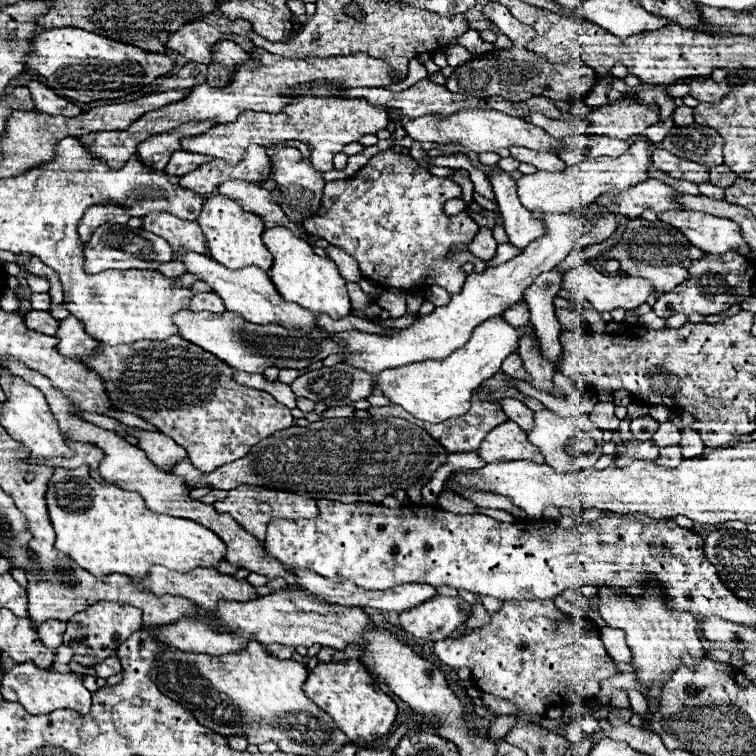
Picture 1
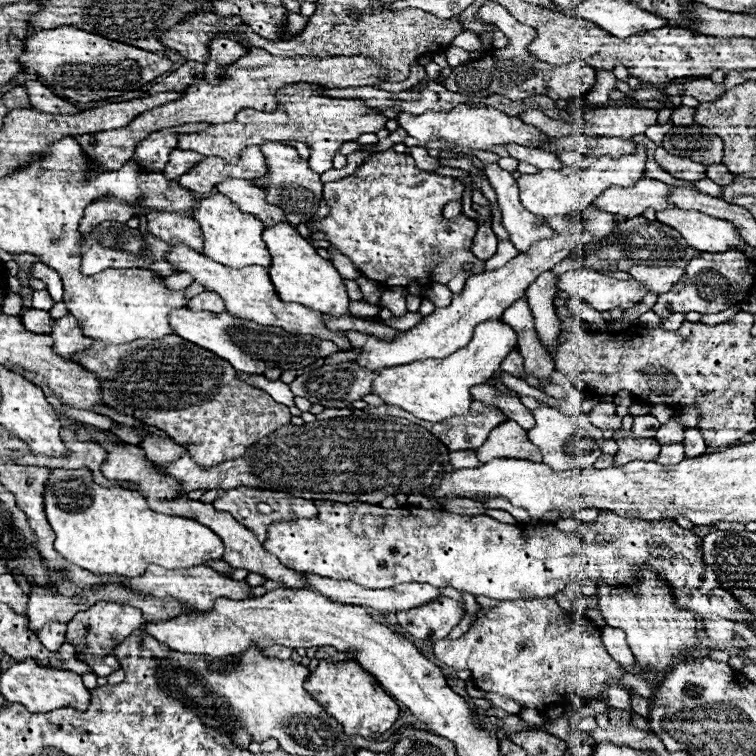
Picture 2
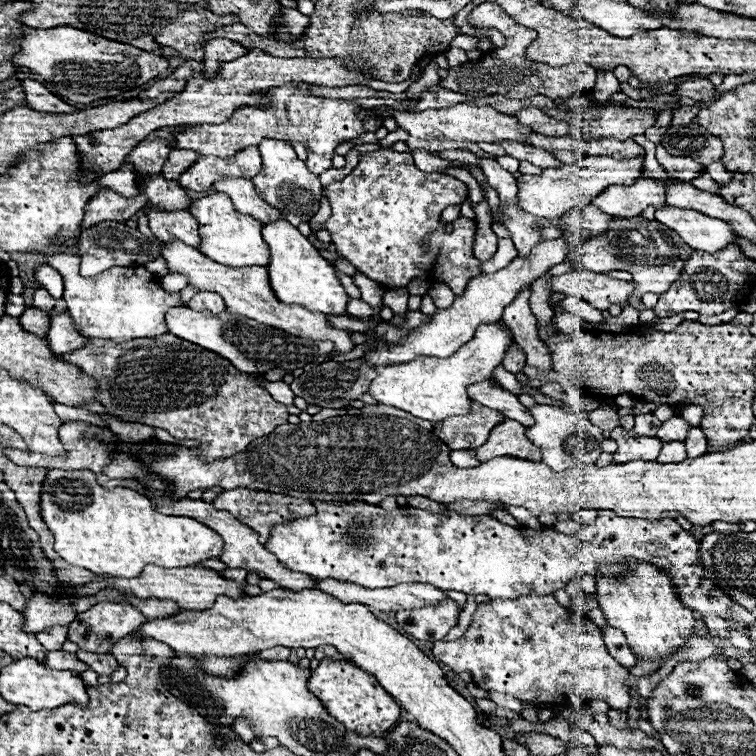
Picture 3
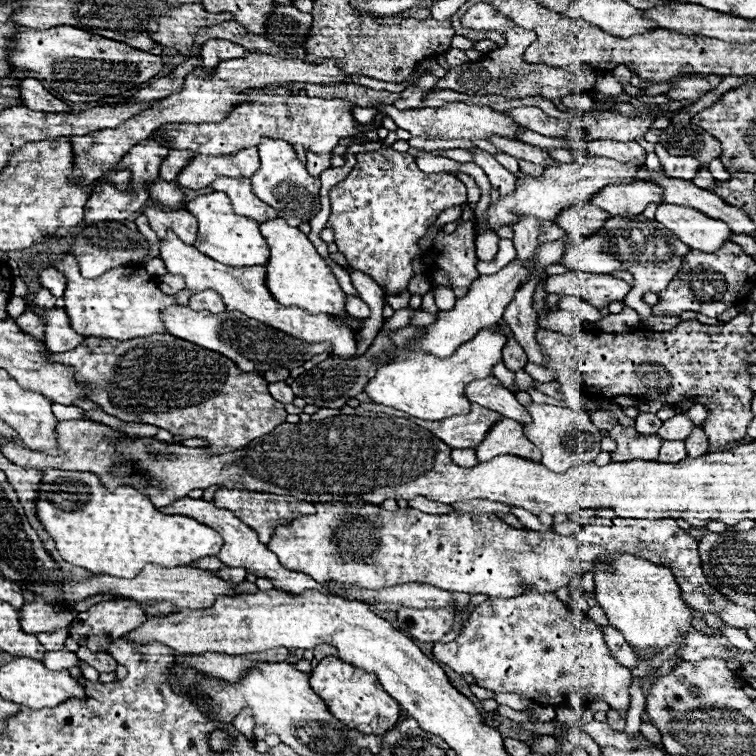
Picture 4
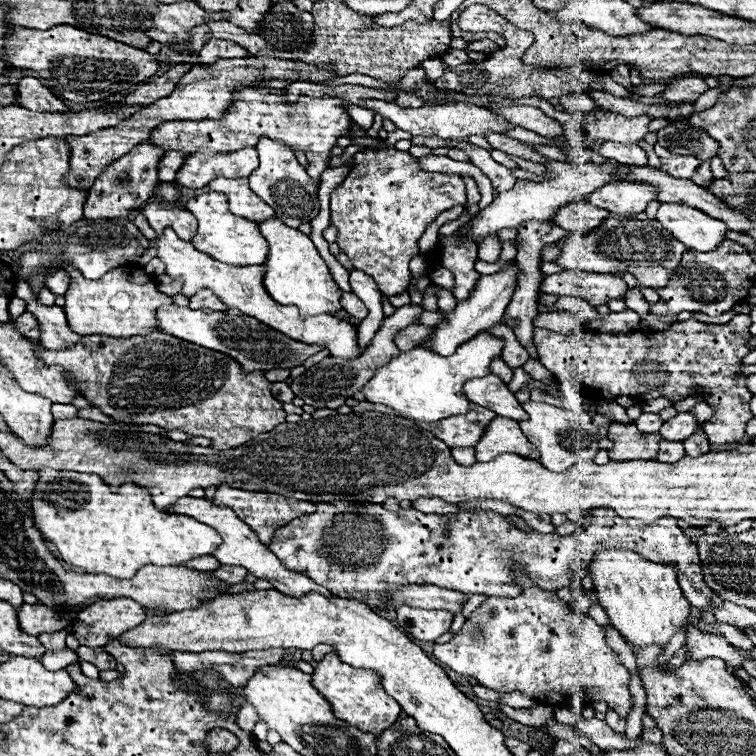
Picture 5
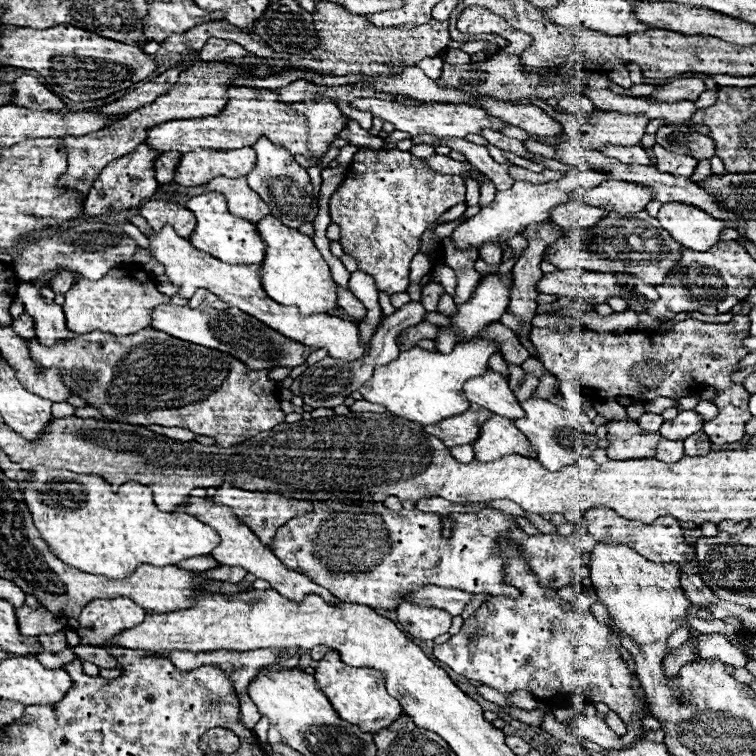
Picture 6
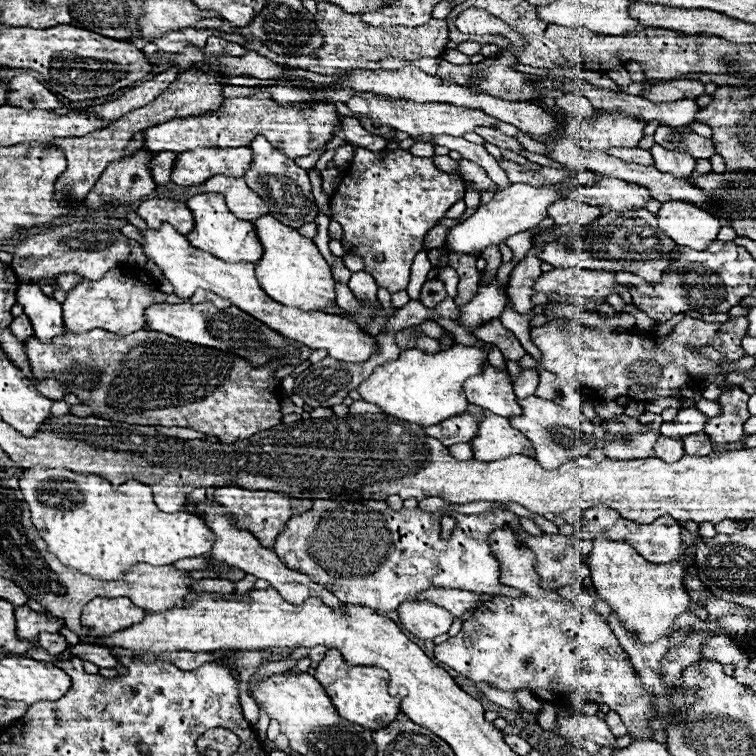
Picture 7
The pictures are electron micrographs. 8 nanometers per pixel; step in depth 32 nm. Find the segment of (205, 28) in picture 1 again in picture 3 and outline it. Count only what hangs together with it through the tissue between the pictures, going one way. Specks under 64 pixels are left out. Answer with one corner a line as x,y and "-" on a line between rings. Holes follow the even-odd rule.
194,4
182,10
170,24
164,24
160,34
156,34
156,42
178,50
184,58
202,60
202,34
230,22
236,22
236,16
212,16
212,12

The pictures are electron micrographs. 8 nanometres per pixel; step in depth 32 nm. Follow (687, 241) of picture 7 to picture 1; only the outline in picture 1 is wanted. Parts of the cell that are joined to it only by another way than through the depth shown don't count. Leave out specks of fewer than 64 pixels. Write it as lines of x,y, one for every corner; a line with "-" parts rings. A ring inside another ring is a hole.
668,210
660,212
658,220
674,226
680,230
688,242
694,248
700,248
708,254
720,254
720,252
740,252
742,256
748,256
750,248
740,236
740,228
732,220
724,220
718,216
708,216
704,212
692,212
692,210

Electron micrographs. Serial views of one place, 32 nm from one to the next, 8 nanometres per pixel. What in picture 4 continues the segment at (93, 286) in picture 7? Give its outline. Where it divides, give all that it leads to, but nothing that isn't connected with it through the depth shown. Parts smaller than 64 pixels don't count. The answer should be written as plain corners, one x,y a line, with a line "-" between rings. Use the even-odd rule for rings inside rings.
72,256
58,258
52,262
52,266
64,272
68,278
68,286
64,292
64,300
66,300
64,310
70,318
70,326
78,334
128,340
136,336
164,332
160,310
176,304
176,296
168,296
160,292
156,278
150,276
144,268
120,266
120,268
108,270
104,276
96,280
88,280
80,276
80,270
76,268
76,260
72,260

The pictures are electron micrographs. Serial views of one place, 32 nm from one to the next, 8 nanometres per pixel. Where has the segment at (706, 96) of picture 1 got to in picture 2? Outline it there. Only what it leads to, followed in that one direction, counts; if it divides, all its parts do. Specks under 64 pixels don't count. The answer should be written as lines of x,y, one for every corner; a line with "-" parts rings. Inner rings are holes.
694,78
684,84
684,96
692,96
698,102
712,102
724,94
722,84
714,84
710,78

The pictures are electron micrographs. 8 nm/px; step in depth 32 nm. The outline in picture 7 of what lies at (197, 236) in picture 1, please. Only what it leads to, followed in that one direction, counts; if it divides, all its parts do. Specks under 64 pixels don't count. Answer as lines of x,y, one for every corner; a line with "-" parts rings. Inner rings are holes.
168,198
144,200
136,208
136,214
150,228
160,228
162,222
170,222
180,234
186,234
194,226
194,216
192,216
192,212
188,212
188,206
184,202
176,202
176,200
168,200

